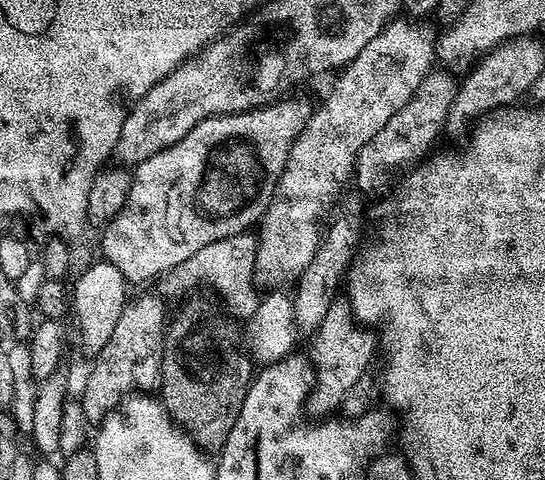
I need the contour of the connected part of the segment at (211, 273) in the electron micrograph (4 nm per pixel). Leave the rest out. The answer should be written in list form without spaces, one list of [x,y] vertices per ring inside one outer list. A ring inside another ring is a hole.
[[[250,231],[243,232],[240,236],[209,242],[209,246],[201,246],[201,250],[193,254],[193,258],[185,258],[185,262],[166,273],[165,280],[171,283],[171,288],[175,292],[183,292],[195,283],[207,283],[223,295],[224,302],[231,307],[232,317],[250,318],[255,315],[261,299],[260,289],[252,279],[255,246],[256,237]]]

